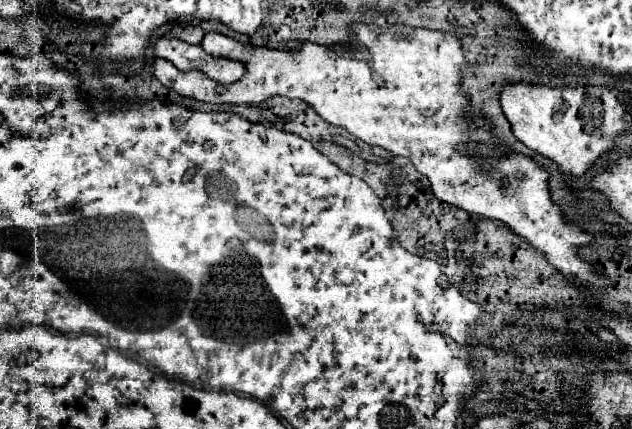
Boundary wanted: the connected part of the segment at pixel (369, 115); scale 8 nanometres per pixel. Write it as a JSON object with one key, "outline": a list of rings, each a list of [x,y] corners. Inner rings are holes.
{"outline":[[[354,24],[352,26],[356,36],[352,44],[362,44],[360,48],[348,48],[348,46],[316,46],[312,42],[306,42],[300,50],[296,52],[280,52],[280,50],[270,50],[270,48],[254,48],[250,44],[240,44],[228,36],[222,34],[206,34],[202,40],[202,48],[206,54],[216,56],[216,58],[230,58],[230,60],[240,60],[246,64],[246,74],[232,84],[222,84],[212,78],[208,78],[200,70],[188,70],[180,72],[172,62],[156,58],[154,62],[154,76],[166,86],[178,92],[180,96],[188,96],[200,102],[212,102],[212,104],[244,104],[244,106],[258,106],[270,96],[288,96],[288,98],[302,98],[306,100],[326,122],[346,128],[352,136],[364,140],[366,144],[380,146],[390,150],[396,156],[406,156],[412,160],[416,170],[424,174],[430,184],[432,192],[436,198],[442,202],[462,208],[470,214],[480,214],[488,216],[494,220],[500,220],[508,224],[512,232],[516,232],[520,238],[526,238],[536,250],[544,252],[544,256],[550,260],[552,266],[556,266],[560,272],[564,272],[568,278],[572,278],[578,284],[584,284],[596,292],[600,292],[608,280],[590,270],[586,262],[582,262],[576,252],[578,246],[588,244],[592,240],[590,234],[582,232],[578,226],[568,224],[560,208],[552,204],[550,194],[548,194],[548,174],[540,170],[528,156],[522,154],[510,154],[506,162],[496,162],[494,174],[498,176],[488,176],[486,172],[476,172],[474,162],[468,158],[468,152],[462,150],[462,144],[466,144],[466,134],[472,134],[474,140],[490,144],[492,148],[498,144],[498,140],[490,138],[488,126],[484,124],[482,118],[474,118],[472,122],[466,120],[464,110],[466,110],[466,98],[460,92],[460,70],[466,64],[464,52],[460,48],[460,42],[456,36],[448,32],[436,32],[436,30],[424,30],[424,28],[408,28],[408,26],[392,26],[392,28],[378,28],[378,26],[366,26],[366,24]],[[246,54],[266,54],[266,60],[246,56]]]}

